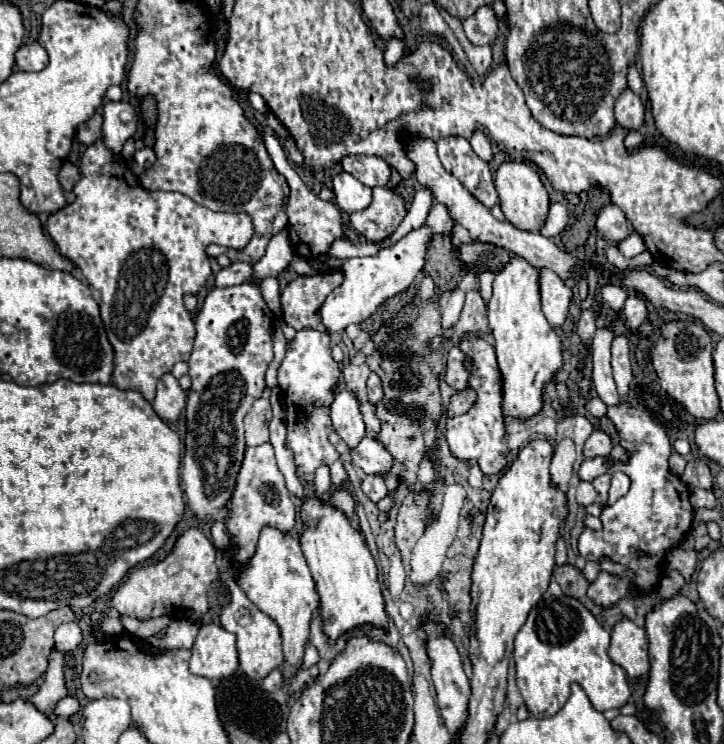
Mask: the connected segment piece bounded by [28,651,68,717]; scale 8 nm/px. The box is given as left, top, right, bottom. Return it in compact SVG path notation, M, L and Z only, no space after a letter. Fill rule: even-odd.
M52 651L52 657L54 657L54 663L48 665L48 671L46 671L40 691L28 699L30 703L36 703L36 707L40 707L40 711L48 713L50 717L54 717L52 715L54 703L58 699L62 699L64 695L68 695L68 689L64 683L64 653Z

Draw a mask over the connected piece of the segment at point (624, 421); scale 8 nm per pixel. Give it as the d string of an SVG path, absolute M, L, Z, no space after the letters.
M622 403L618 407L608 407L608 417L614 421L620 445L624 449L632 449L628 463L616 463L612 471L606 475L596 477L592 483L598 491L596 503L606 505L606 491L610 489L610 479L614 471L622 471L630 477L632 485L630 491L620 497L612 507L604 507L600 519L604 523L602 531L584 529L584 533L578 539L578 551L588 561L596 561L600 557L608 557L612 561L618 561L622 565L628 565L636 571L634 581L618 579L610 573L600 573L594 583L590 583L588 595L594 599L596 605L608 607L614 605L618 599L630 595L630 585L636 585L638 589L656 589L662 577L662 565L664 555L670 547L676 547L686 531L690 531L692 525L692 505L690 505L690 491L680 481L678 475L674 475L668 469L668 457L672 453L672 445L660 425L656 425L644 411L632 407L630 403Z

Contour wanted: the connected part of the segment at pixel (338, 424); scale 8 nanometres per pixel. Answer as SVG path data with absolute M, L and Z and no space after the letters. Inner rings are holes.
M340 389L336 393L334 403L330 405L330 417L332 417L334 431L350 447L356 447L356 443L366 435L364 421L360 419L360 409L358 409L358 403L356 403L356 397L350 391Z

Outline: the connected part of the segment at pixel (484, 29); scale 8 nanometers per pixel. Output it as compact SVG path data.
M484 5L472 17L464 19L464 31L474 45L490 45L498 33L498 19L492 7Z

